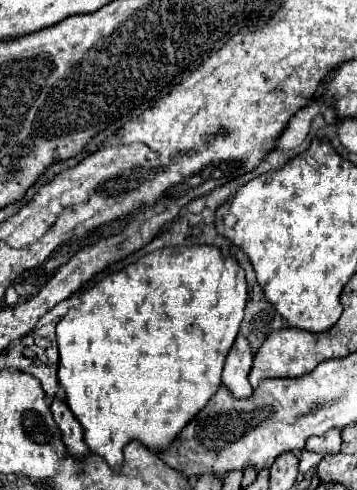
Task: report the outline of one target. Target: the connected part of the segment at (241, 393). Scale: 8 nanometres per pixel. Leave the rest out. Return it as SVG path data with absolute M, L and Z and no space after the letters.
M238 335L232 349L228 351L222 373L222 383L232 391L236 399L252 395L252 387L248 383L250 367L252 367L252 349L248 347L248 341L244 341L242 335Z

